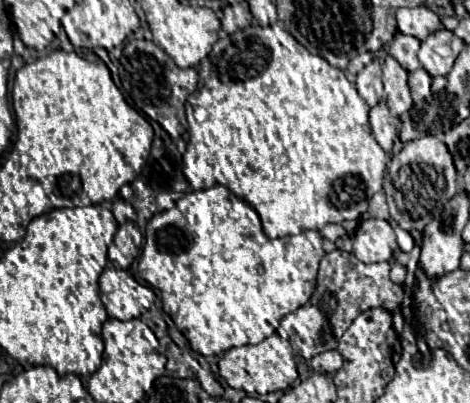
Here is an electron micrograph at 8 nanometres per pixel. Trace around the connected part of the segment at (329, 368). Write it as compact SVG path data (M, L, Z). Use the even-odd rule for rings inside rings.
M325 351L311 359L311 367L315 373L335 375L341 369L341 365L343 365L343 357L339 355L339 351Z

